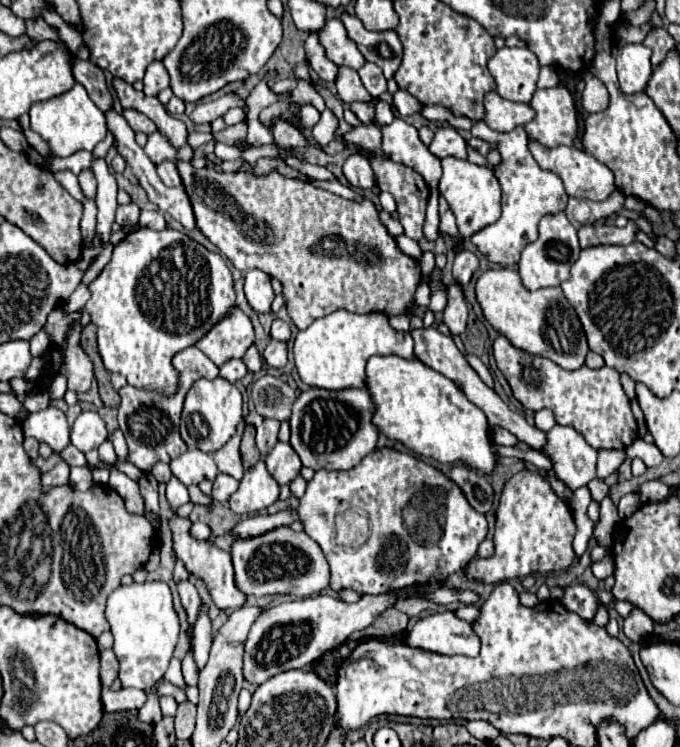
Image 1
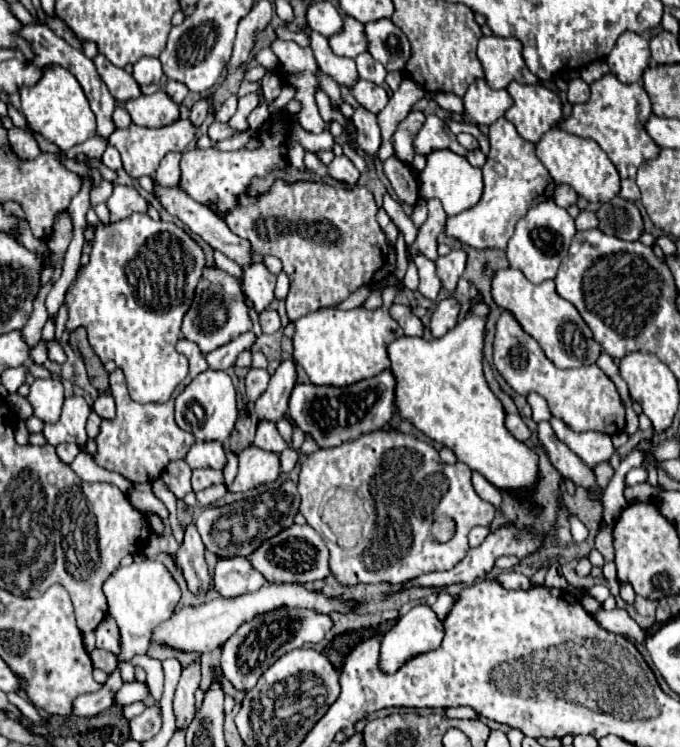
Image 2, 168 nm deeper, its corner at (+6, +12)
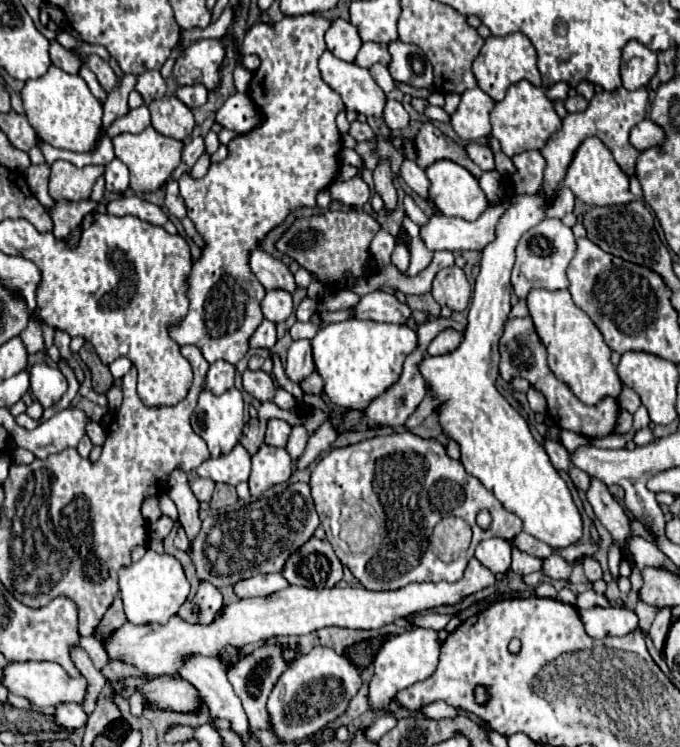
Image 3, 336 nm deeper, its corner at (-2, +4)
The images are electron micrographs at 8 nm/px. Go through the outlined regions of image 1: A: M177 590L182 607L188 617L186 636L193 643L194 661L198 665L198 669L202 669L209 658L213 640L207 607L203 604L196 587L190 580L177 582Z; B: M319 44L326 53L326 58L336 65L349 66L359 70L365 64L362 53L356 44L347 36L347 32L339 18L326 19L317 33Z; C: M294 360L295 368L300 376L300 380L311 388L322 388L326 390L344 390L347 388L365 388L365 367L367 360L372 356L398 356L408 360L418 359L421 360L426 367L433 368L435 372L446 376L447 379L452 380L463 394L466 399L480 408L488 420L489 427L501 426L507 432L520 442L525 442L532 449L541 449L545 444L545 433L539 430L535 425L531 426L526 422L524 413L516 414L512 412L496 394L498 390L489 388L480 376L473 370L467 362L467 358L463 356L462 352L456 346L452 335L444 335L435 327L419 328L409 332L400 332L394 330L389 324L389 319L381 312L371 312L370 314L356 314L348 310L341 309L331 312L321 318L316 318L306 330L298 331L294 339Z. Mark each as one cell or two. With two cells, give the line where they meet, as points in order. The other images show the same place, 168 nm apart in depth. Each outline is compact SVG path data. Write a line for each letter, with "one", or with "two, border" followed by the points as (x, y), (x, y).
A: two, border (203, 604), (193, 626), (192, 641)
B: one
C: two, border (411, 331), (413, 345), (415, 358)

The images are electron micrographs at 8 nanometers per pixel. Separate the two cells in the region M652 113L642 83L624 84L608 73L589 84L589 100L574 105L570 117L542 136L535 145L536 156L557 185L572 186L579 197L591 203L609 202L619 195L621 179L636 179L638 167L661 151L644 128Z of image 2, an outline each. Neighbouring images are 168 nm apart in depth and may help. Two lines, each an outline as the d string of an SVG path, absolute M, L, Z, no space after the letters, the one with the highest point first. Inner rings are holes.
M608 73L589 84L589 100L574 105L570 117L561 120L556 127L596 141L616 166L621 179L636 179L638 167L645 160L657 158L657 153L661 151L661 147L653 143L644 128L645 121L652 113L650 99L642 83L624 84Z
M556 126L542 136L536 143L536 156L546 166L554 182L572 186L577 195L588 202L606 203L619 195L621 190L621 177L612 164L606 152L590 138L581 138L569 134Z

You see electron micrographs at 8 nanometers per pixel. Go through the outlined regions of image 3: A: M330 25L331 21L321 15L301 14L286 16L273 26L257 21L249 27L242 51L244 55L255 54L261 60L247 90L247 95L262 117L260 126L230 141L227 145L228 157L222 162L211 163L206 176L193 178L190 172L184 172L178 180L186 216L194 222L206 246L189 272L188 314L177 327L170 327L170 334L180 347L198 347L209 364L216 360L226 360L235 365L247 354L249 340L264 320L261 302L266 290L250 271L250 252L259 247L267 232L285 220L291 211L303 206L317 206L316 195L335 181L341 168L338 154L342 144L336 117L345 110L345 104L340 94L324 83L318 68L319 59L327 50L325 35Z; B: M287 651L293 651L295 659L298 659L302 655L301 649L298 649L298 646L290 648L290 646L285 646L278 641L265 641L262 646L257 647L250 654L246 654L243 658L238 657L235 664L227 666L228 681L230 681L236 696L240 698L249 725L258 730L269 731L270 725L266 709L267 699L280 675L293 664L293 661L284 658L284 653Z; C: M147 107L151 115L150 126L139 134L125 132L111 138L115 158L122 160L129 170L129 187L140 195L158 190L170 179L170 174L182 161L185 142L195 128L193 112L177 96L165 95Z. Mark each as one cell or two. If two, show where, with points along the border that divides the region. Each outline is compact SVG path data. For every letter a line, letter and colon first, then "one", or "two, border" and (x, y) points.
A: one
B: one
C: two, border (151, 124), (158, 132), (184, 142)

